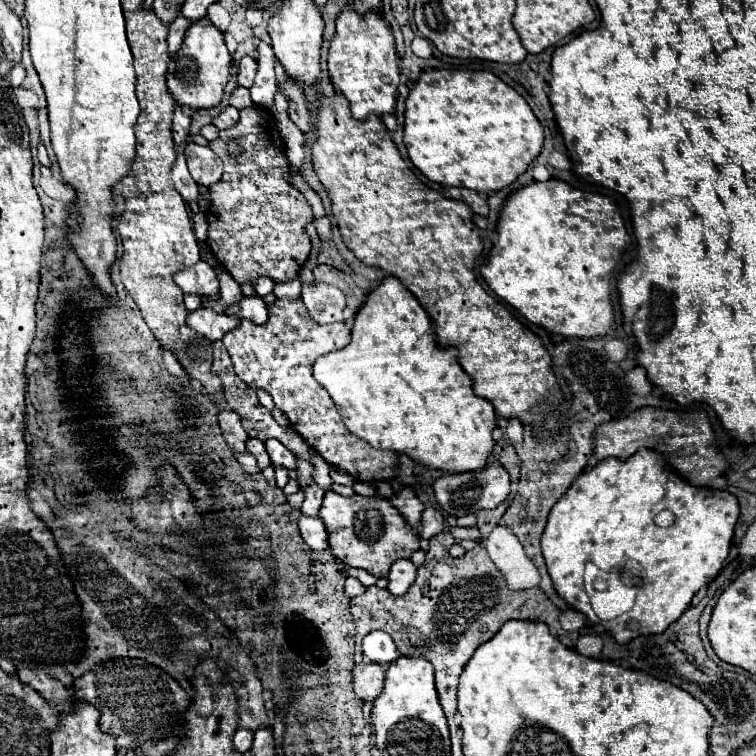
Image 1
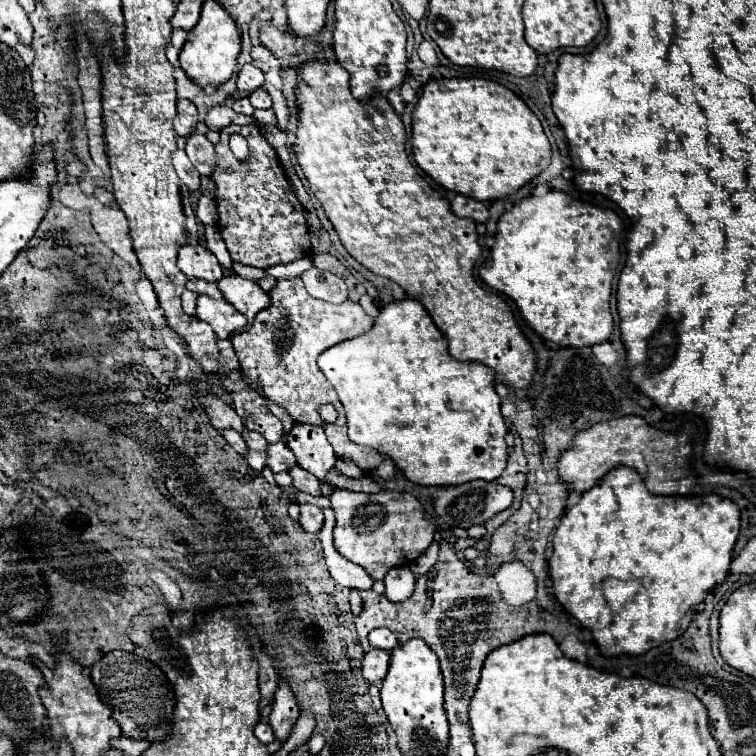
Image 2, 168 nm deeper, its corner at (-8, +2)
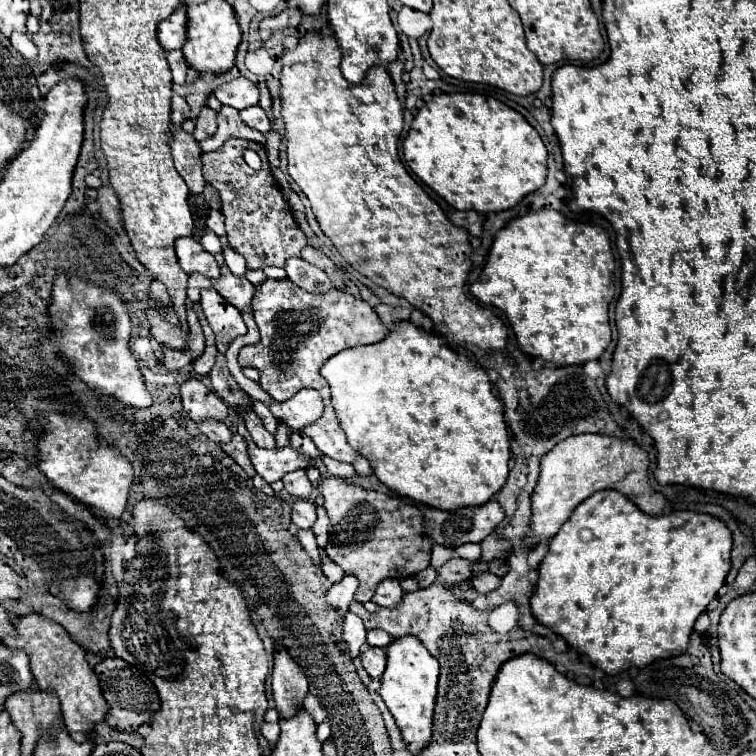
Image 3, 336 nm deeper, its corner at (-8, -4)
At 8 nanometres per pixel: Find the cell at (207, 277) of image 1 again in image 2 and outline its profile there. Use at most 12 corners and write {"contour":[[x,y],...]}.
{"contour":[[203,245],[181,247],[177,265],[189,279],[217,283],[223,269]]}

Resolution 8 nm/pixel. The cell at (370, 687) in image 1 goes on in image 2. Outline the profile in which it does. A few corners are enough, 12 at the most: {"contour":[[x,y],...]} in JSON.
{"contour":[[389,651],[363,657],[363,677],[379,687],[389,669]]}

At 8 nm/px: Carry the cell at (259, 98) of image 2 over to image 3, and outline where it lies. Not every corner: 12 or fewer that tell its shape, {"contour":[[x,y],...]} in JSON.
{"contour":[[259,105],[241,111],[241,119],[267,133],[271,129],[267,113]]}

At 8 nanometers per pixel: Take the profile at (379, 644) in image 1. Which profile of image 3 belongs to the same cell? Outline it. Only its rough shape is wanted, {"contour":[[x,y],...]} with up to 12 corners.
{"contour":[[381,629],[367,631],[367,643],[373,647],[387,647],[393,641]]}

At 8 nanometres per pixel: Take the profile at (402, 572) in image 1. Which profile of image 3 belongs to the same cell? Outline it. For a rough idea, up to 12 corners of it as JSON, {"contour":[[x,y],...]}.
{"contour":[[397,579],[379,583],[373,601],[379,607],[397,607],[403,589]]}

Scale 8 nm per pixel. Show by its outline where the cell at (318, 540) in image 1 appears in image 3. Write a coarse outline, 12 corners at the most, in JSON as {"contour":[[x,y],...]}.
{"contour":[[297,499],[291,511],[293,525],[311,529],[317,521],[315,505]]}

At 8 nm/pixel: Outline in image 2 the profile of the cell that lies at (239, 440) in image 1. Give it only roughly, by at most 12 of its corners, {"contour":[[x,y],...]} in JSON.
{"contour":[[215,395],[201,397],[215,429],[243,431],[239,415]]}

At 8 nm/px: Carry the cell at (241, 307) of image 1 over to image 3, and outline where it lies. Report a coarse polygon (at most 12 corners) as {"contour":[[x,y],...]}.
{"contour":[[227,265],[215,291],[237,309],[251,309],[255,285],[231,275]]}

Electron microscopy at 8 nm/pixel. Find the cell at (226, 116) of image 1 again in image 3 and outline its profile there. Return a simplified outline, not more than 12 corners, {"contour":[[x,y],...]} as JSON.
{"contour":[[201,109],[193,137],[197,141],[211,137],[217,129],[217,113]]}

